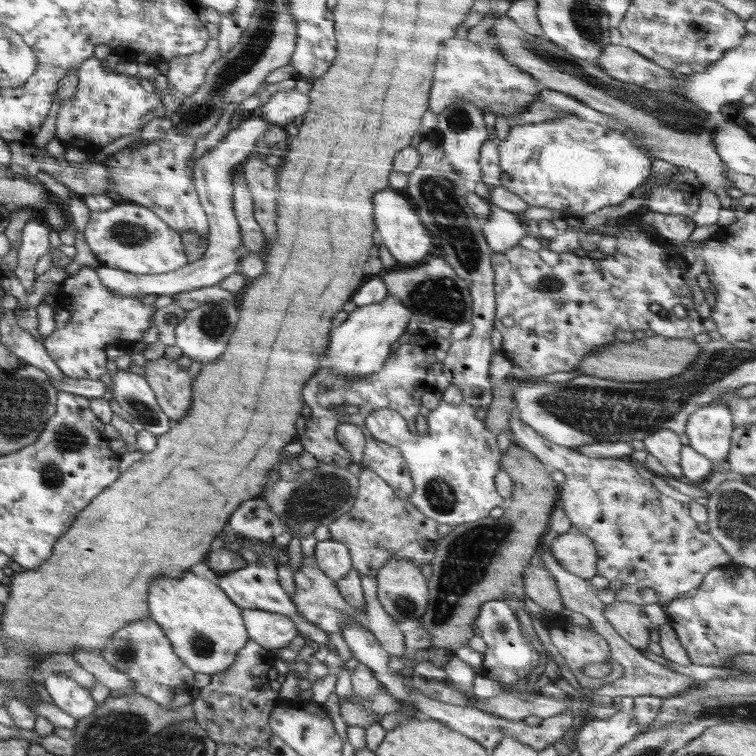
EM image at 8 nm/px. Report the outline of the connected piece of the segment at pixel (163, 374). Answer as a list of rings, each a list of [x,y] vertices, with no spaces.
[[[165,357],[141,360],[138,369],[149,382],[162,412],[174,422],[183,419],[192,400],[192,376],[188,370]]]

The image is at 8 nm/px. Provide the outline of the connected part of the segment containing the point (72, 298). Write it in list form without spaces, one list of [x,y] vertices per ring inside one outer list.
[[[81,267],[76,274],[66,275],[58,293],[59,307],[70,312],[70,319],[64,327],[56,328],[48,337],[44,338],[48,356],[56,363],[56,366],[70,378],[98,380],[105,378],[108,370],[106,368],[106,346],[118,340],[122,334],[128,334],[130,340],[142,340],[144,331],[150,326],[149,317],[158,309],[154,304],[144,305],[142,297],[122,296],[106,288],[98,278],[92,267]]]

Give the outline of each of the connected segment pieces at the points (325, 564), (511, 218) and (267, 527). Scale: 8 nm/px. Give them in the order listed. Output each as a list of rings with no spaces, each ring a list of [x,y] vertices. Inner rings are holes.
[[[336,540],[317,542],[314,558],[318,568],[334,582],[344,578],[353,568],[348,548]]]
[[[488,202],[491,213],[486,224],[483,224],[483,233],[493,252],[504,252],[518,245],[518,241],[524,238],[527,226],[521,220],[520,215],[504,210],[494,203]]]
[[[260,496],[245,500],[231,514],[226,529],[248,539],[250,543],[264,543],[268,547],[288,549],[291,541],[290,532],[283,520],[276,516]]]

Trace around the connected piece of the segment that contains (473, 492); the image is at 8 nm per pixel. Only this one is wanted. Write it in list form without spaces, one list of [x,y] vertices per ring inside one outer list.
[[[441,401],[430,412],[427,421],[427,433],[414,435],[404,424],[402,415],[388,408],[372,412],[365,420],[371,438],[400,449],[415,488],[408,500],[428,518],[438,524],[449,524],[452,527],[488,517],[492,508],[505,508],[509,501],[502,498],[494,485],[502,453],[497,444],[498,437],[486,429],[482,420],[476,418],[474,408],[465,403],[456,405]]]

